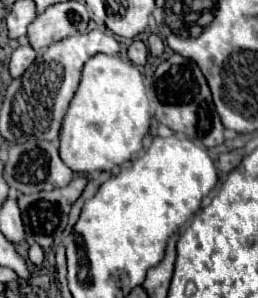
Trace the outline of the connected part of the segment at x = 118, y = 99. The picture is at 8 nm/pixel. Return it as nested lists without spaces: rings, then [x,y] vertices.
[[[95,54],[87,60],[81,84],[71,100],[61,128],[59,154],[73,172],[95,172],[123,166],[141,150],[141,140],[149,132],[151,106],[137,66],[119,56]]]

